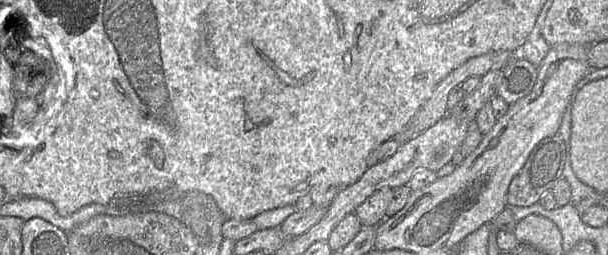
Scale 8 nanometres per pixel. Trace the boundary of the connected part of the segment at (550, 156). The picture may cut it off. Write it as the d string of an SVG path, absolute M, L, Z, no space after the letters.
M555 134L542 139L530 152L520 171L511 180L507 194L508 206L531 206L542 194L562 178L565 144Z

